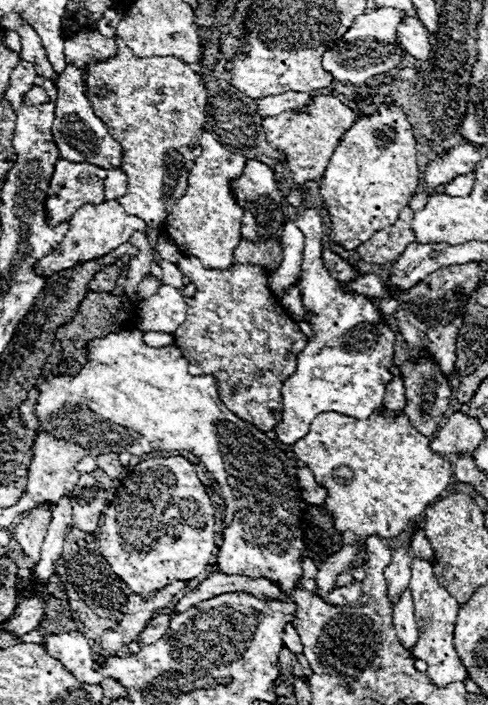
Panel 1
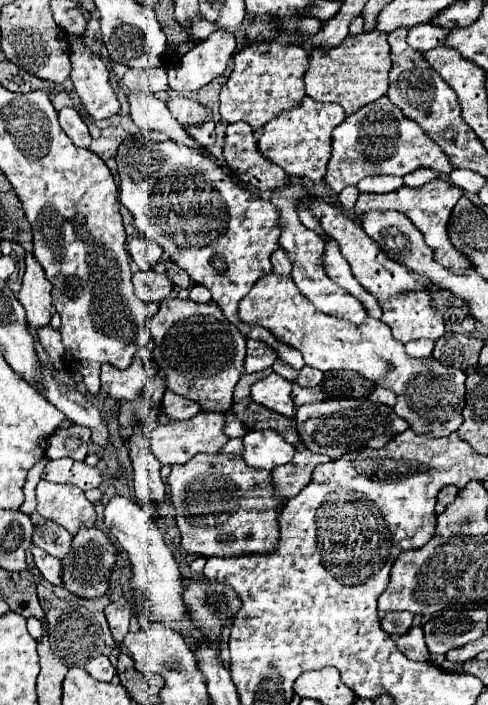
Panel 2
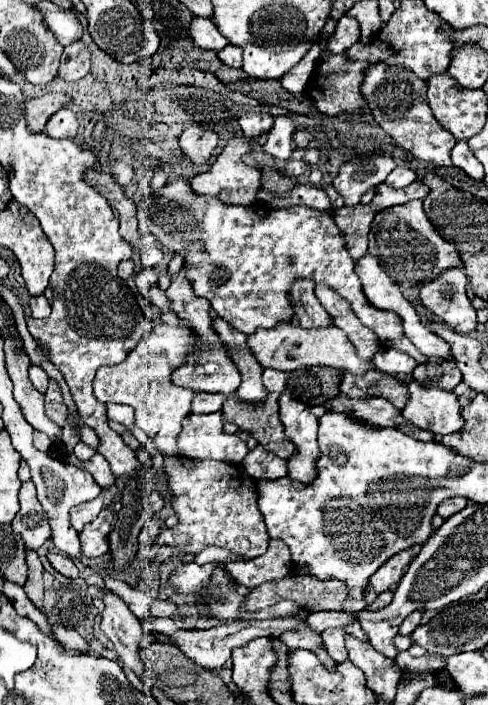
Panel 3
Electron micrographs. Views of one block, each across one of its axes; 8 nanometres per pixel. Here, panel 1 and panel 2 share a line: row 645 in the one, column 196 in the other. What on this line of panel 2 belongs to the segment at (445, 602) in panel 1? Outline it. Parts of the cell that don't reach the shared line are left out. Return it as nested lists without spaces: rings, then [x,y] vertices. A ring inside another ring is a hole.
[[[200,412],[198,416],[182,422],[172,422],[172,424],[160,424],[156,430],[152,430],[152,452],[162,464],[184,464],[192,456],[206,452],[206,454],[216,454],[220,448],[228,444],[228,436],[224,434],[226,426],[226,414],[216,414],[216,412]]]

